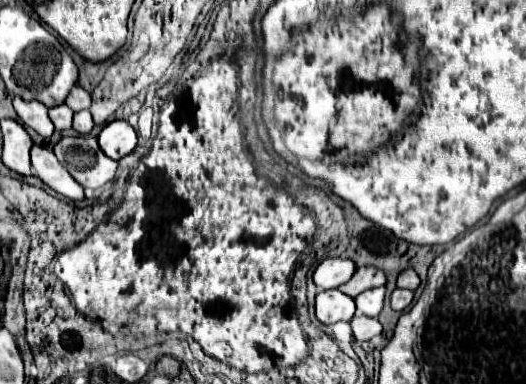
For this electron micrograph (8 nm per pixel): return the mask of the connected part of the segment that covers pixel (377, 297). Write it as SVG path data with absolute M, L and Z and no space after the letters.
M375 287L355 297L357 311L367 317L377 317L383 309L383 301L385 301L385 287Z

